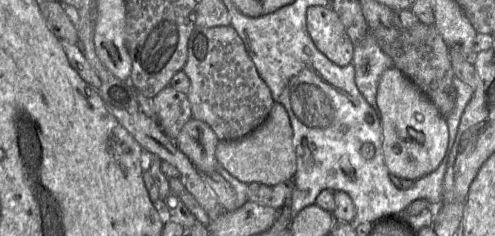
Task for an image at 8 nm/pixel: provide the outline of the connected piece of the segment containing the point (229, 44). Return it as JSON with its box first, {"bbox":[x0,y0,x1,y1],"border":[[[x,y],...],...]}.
{"bbox":[182,25,275,141],"border":[[[231,25],[195,27],[189,38],[187,60],[182,71],[190,80],[187,97],[192,118],[210,126],[219,141],[239,140],[258,129],[275,103],[244,42]]]}

